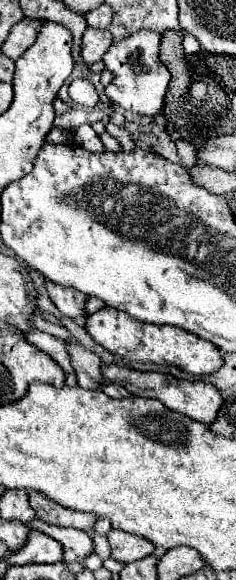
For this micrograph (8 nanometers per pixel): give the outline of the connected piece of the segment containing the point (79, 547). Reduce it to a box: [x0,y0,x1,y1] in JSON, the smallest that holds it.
[31,518,95,564]

